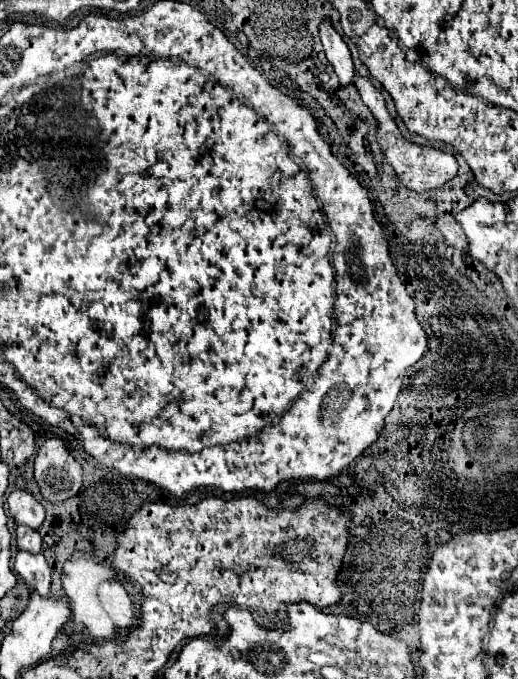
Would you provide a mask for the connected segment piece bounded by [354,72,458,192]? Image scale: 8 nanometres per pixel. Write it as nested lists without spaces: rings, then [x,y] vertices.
[[[356,72],[356,74],[354,74],[354,86],[358,88],[364,104],[374,112],[374,116],[376,116],[378,122],[380,122],[378,144],[380,144],[384,156],[388,158],[388,162],[392,164],[392,168],[396,170],[396,174],[398,174],[398,178],[400,178],[402,184],[406,184],[406,186],[408,186],[410,190],[414,190],[414,192],[426,192],[426,190],[444,186],[452,176],[456,176],[458,164],[456,164],[454,154],[444,152],[444,150],[436,150],[436,148],[420,148],[418,144],[408,142],[408,140],[400,134],[394,118],[392,118],[392,116],[388,114],[388,110],[386,110],[386,102],[384,102],[384,98],[382,98],[382,94],[372,86],[372,82],[370,82],[368,78],[364,78],[364,76],[360,76],[360,74]]]

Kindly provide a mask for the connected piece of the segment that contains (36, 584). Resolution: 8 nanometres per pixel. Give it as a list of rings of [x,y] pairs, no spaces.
[[[20,550],[14,558],[14,568],[26,582],[30,590],[36,590],[40,596],[50,594],[50,566],[46,564],[44,554],[32,554],[26,550]]]

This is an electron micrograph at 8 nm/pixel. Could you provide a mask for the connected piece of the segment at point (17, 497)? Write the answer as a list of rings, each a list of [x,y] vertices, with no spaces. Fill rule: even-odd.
[[[12,490],[8,496],[8,506],[16,524],[26,524],[34,530],[40,528],[44,520],[44,506],[28,490]]]

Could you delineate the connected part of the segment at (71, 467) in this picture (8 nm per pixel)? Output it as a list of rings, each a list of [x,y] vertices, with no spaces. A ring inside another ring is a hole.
[[[50,438],[36,452],[34,476],[48,502],[64,502],[80,490],[82,466],[60,438]]]

